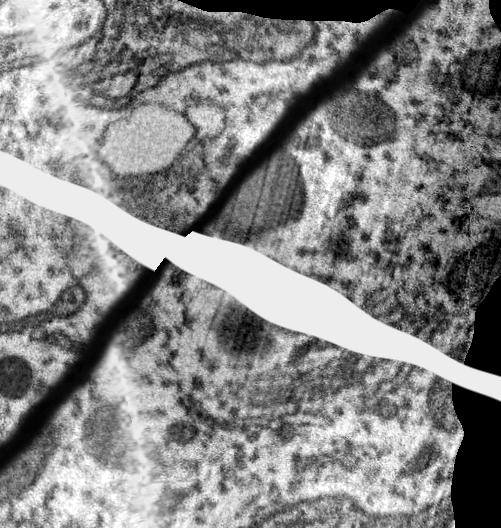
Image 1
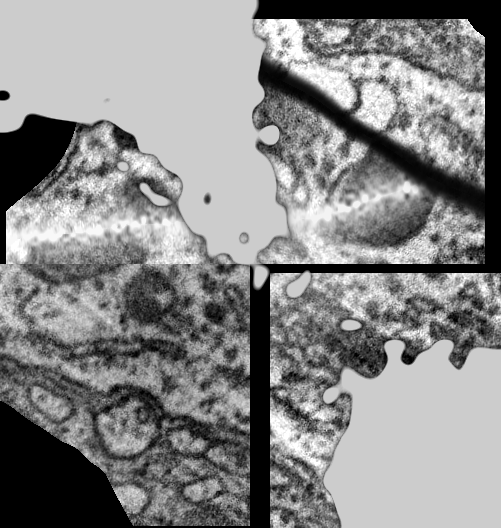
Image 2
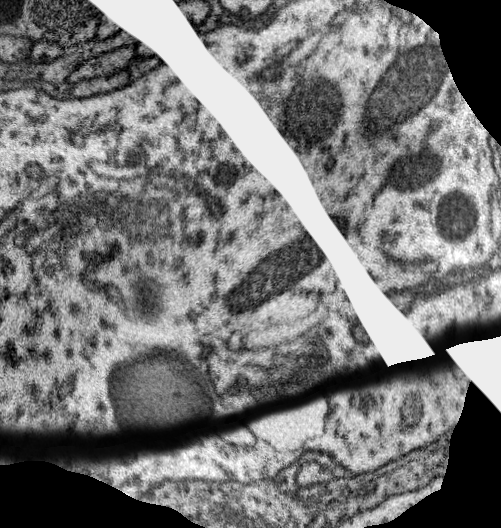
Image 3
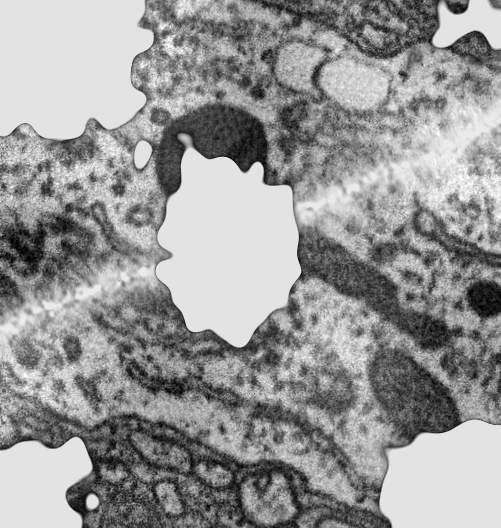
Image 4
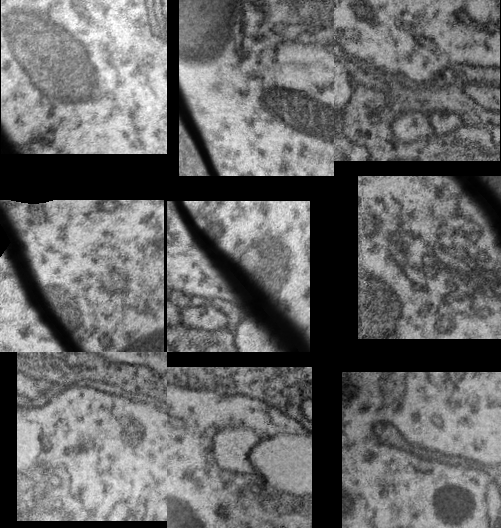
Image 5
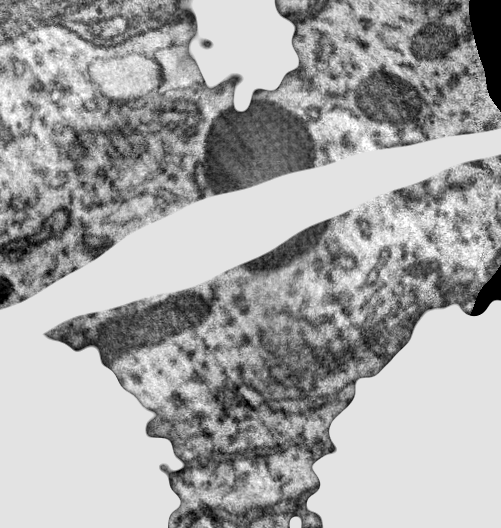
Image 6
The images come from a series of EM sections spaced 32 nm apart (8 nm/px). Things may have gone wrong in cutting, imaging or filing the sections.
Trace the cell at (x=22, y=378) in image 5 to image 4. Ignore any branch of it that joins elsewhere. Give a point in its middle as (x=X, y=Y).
(x=378, y=38)

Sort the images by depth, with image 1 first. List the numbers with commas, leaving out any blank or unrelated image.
1, 3, 5, 2, 4, 6

